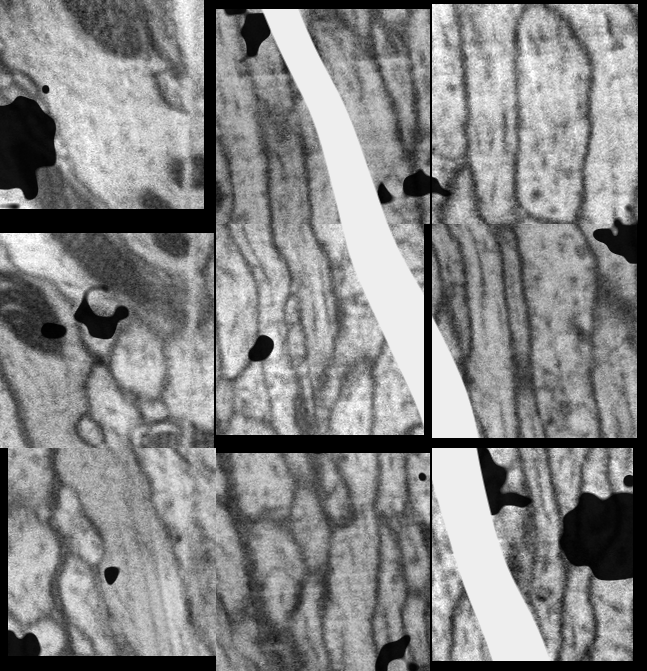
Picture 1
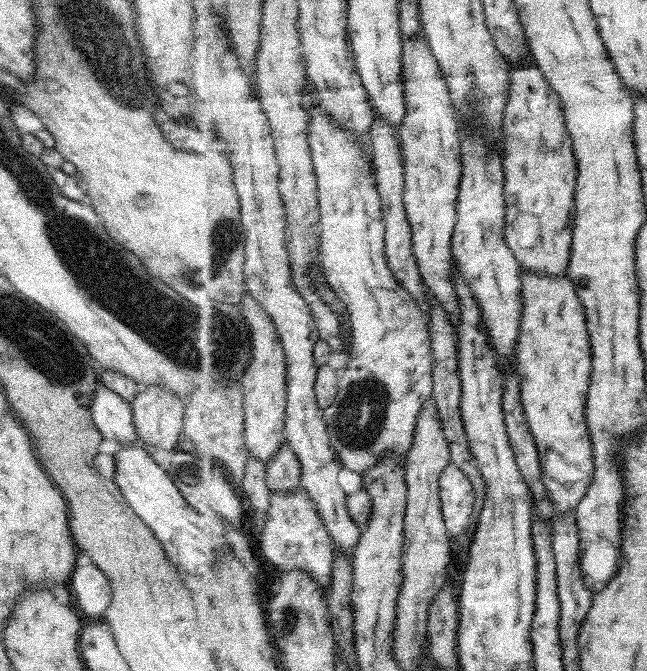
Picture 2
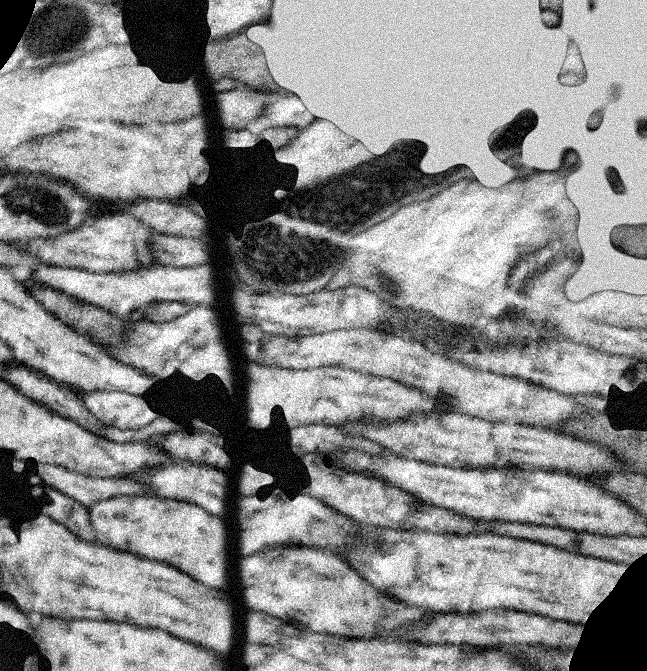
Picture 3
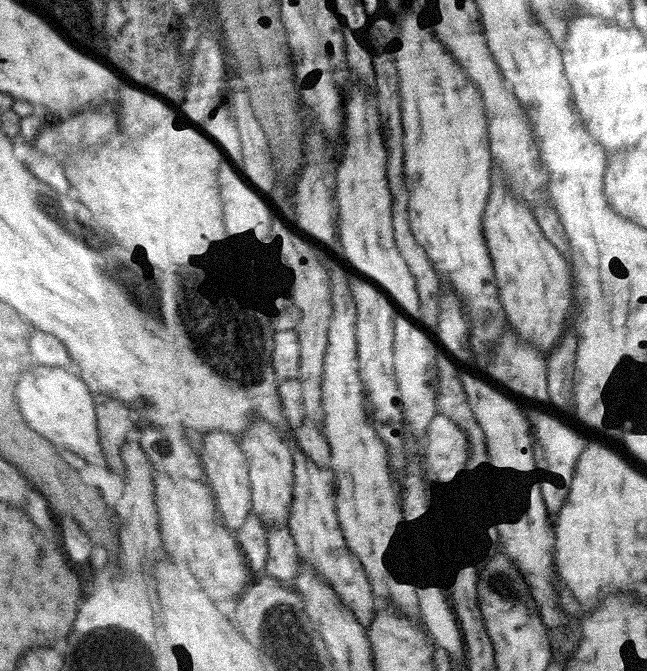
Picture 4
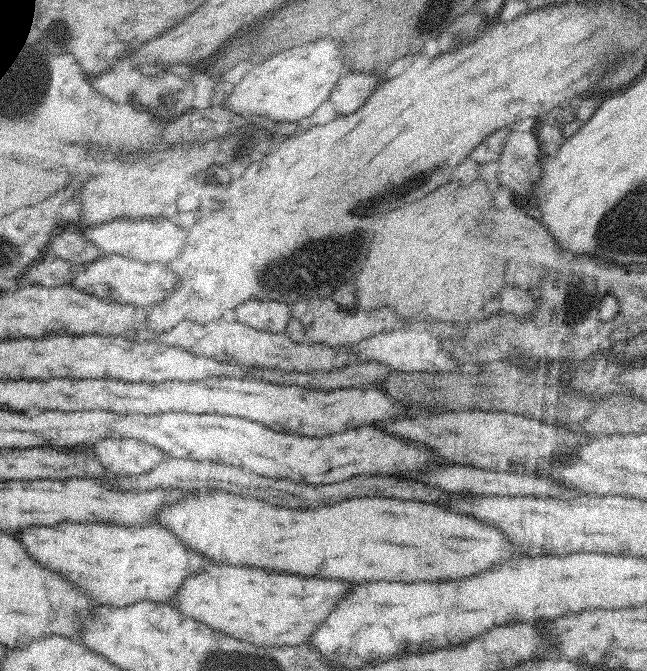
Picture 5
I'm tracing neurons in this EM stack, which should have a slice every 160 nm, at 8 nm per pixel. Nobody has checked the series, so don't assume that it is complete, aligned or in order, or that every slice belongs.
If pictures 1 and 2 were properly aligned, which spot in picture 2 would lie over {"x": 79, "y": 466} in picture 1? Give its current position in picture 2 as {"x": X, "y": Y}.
{"x": 90, "y": 518}

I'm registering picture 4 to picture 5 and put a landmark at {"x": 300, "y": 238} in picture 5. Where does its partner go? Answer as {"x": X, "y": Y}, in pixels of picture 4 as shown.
{"x": 200, "y": 344}

